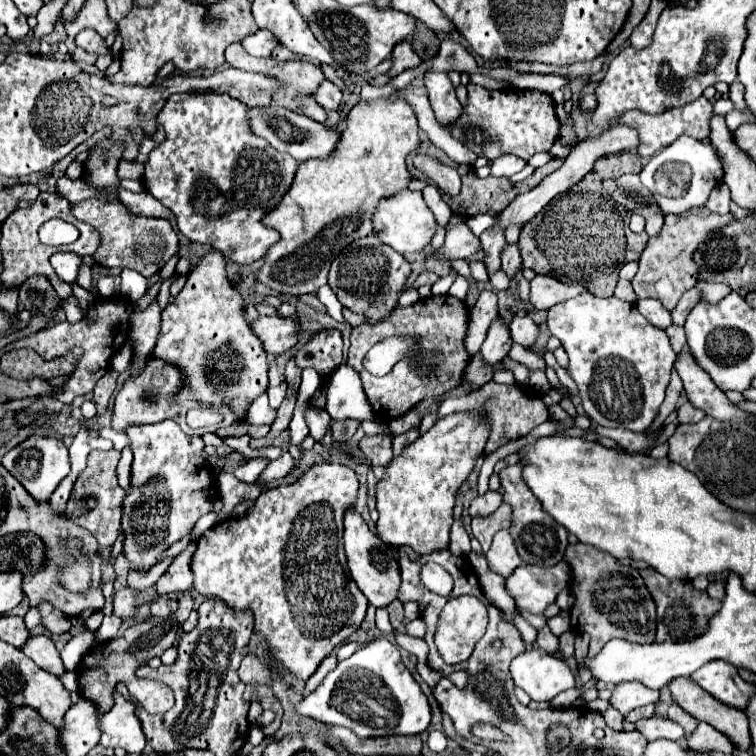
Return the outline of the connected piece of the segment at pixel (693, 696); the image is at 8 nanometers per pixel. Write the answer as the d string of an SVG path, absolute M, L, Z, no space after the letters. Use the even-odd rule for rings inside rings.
M690 677L672 679L672 683L668 683L668 689L672 693L672 699L686 713L698 721L710 723L718 731L724 731L724 735L730 737L738 749L748 749L752 745L748 717L742 709L734 709L712 699L712 695L708 695L708 691L704 691Z

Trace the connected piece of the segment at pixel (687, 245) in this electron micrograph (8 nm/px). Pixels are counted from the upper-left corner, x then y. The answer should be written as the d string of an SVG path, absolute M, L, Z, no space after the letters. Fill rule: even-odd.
M692 207L690 211L682 215L666 215L664 227L656 237L648 239L646 249L642 251L638 259L638 273L632 279L632 287L636 293L636 299L658 299L668 311L672 311L678 305L678 299L682 297L688 287L694 287L698 281L698 265L694 261L694 251L700 243L706 241L706 237L728 223L734 221L732 213L716 215L708 211L708 207Z

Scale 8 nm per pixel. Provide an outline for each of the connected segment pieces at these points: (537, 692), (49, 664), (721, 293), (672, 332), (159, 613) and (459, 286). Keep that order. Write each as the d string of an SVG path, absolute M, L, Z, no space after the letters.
M532 647L518 655L510 665L510 675L514 685L524 689L532 701L550 701L576 685L568 663L540 647Z
M36 635L36 637L30 637L22 647L20 651L30 657L38 667L42 667L44 671L52 673L52 675L62 675L66 669L62 665L62 659L58 655L58 649L54 647L52 639L46 637L46 635Z
M698 283L698 287L702 289L702 301L708 303L716 303L730 293L730 287L726 283Z
M671 325L666 329L666 334L670 340L672 349L676 354L682 351L683 347L687 343L686 334L683 327Z
M158 597L152 601L152 615L158 619L168 619L176 609L178 609L178 601L170 599L170 597Z
M458 274L455 279L455 282L453 282L452 286L448 291L448 295L456 297L459 300L464 302L466 299L468 288L469 285L466 279L463 276Z

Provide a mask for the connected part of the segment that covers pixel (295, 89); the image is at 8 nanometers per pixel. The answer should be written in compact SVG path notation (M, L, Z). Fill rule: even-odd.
M232 43L228 49L226 49L226 61L230 67L236 67L236 69L242 69L242 71L252 71L252 73L262 73L262 75L268 75L268 77L274 77L274 79L280 79L284 83L284 91L278 91L276 93L276 103L286 107L286 109L292 109L292 111L300 111L300 97L302 95L312 95L312 91L316 91L316 87L324 81L324 73L318 65L310 63L310 61L304 61L304 59L290 59L290 61L278 61L274 57L252 57L248 55L240 43Z

